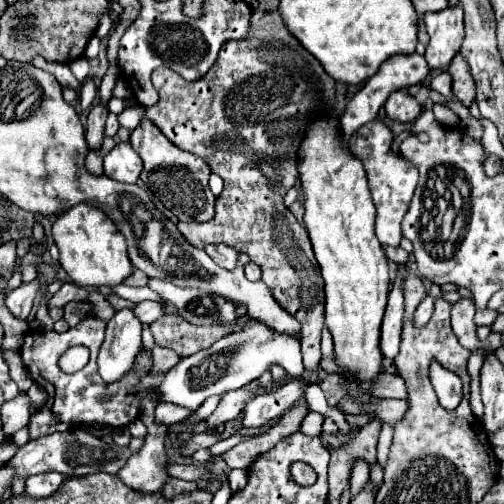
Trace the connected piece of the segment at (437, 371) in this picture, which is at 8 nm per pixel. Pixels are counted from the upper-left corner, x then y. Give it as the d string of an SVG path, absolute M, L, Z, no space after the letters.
M432 360L430 364L430 381L438 394L440 404L446 410L454 410L460 404L462 400L461 379L450 370L442 368L436 360Z

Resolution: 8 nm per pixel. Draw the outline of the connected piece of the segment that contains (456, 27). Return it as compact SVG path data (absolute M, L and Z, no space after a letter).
M460 6L424 14L426 30L430 36L424 58L430 68L446 68L452 58L460 52L460 44L464 38L462 16L464 12Z

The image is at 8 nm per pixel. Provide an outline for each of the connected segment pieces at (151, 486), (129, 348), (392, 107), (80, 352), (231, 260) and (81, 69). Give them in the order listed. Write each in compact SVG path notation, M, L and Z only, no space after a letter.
M148 428L150 436L146 436L140 452L128 458L126 466L116 474L126 486L138 492L160 492L164 484L172 478L168 474L170 458L164 452L164 428Z
M130 308L118 310L106 326L106 338L98 354L98 372L104 382L120 380L142 350L142 322Z
M398 90L392 92L384 104L386 114L390 120L398 120L398 122L412 122L418 118L420 114L420 102L410 96L406 90Z
M82 345L68 349L60 358L59 366L63 372L72 374L81 370L89 360L89 350Z
M216 244L216 246L206 246L206 254L222 268L234 268L238 264L238 252L236 248L228 244Z
M86 56L78 58L76 62L70 62L68 66L70 66L72 74L74 74L80 82L84 82L84 80L90 76L90 62L88 62L88 58L86 58Z

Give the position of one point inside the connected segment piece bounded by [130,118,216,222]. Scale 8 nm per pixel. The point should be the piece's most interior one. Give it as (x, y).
(179, 180)

